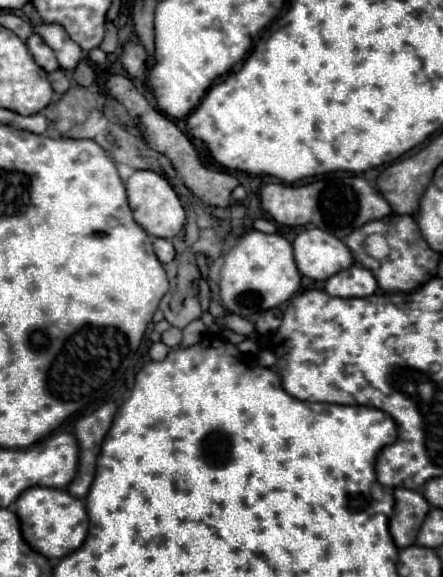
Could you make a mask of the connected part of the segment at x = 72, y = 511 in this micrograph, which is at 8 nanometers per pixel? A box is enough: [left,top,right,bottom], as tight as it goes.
[16,486,88,558]

